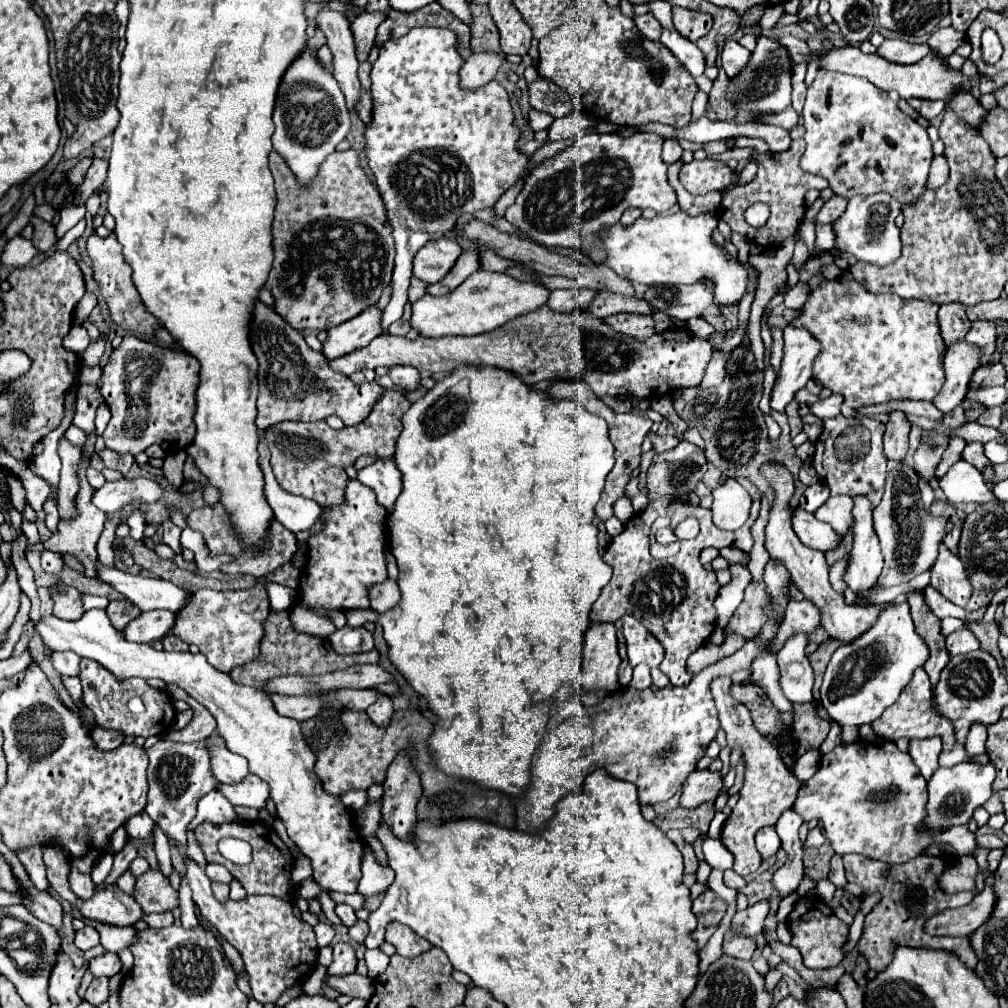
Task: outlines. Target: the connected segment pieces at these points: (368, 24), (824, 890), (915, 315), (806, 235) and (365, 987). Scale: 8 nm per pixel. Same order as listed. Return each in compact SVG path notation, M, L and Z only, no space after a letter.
M361 13L351 25L351 33L355 39L355 51L359 61L367 61L369 51L375 43L375 31L379 23L385 19L383 13Z
M823 879L817 883L816 892L823 901L830 901L834 897L836 889L829 879Z
M845 273L835 281L825 279L817 289L813 289L801 307L801 315L795 317L789 325L811 331L813 337L821 343L821 351L813 361L813 379L817 379L823 387L829 387L833 393L843 395L845 405L855 409L859 405L875 405L891 399L931 401L945 383L945 343L939 335L937 309L937 303L869 293L853 279L851 273Z
M817 199L813 205L809 205L805 210L805 217L802 221L803 224L799 227L799 238L805 243L809 251L813 248L815 243L814 218L815 215L819 213L821 205L823 205L823 199Z
M357 973L349 975L349 977L325 977L325 981L339 993L345 993L345 995L351 995L351 997L359 997L359 999L365 999L369 1001L375 993L375 987L373 987L373 981L369 977L361 977Z

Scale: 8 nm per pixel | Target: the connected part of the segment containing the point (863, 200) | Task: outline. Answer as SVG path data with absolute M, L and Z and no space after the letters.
M879 191L877 195L857 195L847 203L847 211L839 217L835 223L837 233L837 251L843 257L855 257L859 261L867 261L873 265L887 265L889 261L895 261L901 255L901 241L899 241L899 229L895 227L895 217L901 213L901 203L893 199L889 193Z

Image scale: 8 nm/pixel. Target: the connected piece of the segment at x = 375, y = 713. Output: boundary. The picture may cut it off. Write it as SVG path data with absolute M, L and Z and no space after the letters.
M379 693L377 701L367 707L367 715L375 725L389 725L391 715L393 715L393 703L391 697L385 693Z

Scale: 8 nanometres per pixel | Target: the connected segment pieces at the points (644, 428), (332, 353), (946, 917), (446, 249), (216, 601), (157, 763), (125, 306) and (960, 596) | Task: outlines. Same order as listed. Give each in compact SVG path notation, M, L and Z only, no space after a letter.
M553 383L553 385L549 385L547 395L553 397L553 399L565 397L565 399L569 399L569 401L575 401L579 407L587 409L589 413L603 417L603 419L607 421L607 425L609 425L609 437L611 437L611 443L615 445L615 459L617 459L617 461L615 461L615 467L613 467L613 469L609 471L609 475L607 475L605 489L603 489L601 499L599 499L599 503L597 503L597 507L595 507L595 515L597 515L601 521L607 521L609 517L613 517L613 501L625 495L625 485L629 483L633 469L639 465L639 459L641 459L641 453L643 453L643 451L641 451L641 443L643 443L643 437L649 433L653 421L647 419L647 417L635 415L635 413L631 413L631 411L629 411L629 413L615 413L615 411L611 411L597 395L571 393L571 383Z
M369 305L365 313L353 317L353 321L345 321L329 331L327 341L323 343L325 357L341 357L351 353L353 349L361 349L369 345L381 333L381 309L377 305Z
M993 872L985 882L983 893L979 893L969 905L947 909L941 913L935 913L931 919L925 921L925 933L929 935L949 935L949 937L967 937L973 933L973 929L979 929L993 909L993 889L995 880Z
M451 237L429 241L413 259L413 275L425 283L437 283L451 271L461 253L461 245Z
M283 563L281 567L277 567L273 573L267 573L263 577L257 579L257 583L249 589L243 589L243 591L213 591L213 589L201 589L193 595L193 601L179 613L177 617L177 625L173 629L173 635L179 637L181 641L189 643L189 645L197 645L199 649L203 649L203 655L207 657L207 661L217 667L219 671L225 671L229 673L233 667L237 665L245 665L249 661L253 661L259 653L259 643L263 639L263 623L269 615L269 595L267 595L267 589L265 585L267 583L281 583L281 585L287 585L287 587L293 587L297 589L299 587L299 571L293 569L291 563Z
M161 739L151 749L147 749L147 753L149 753L149 769L147 769L149 799L147 799L145 813L157 825L161 825L161 829L171 839L175 839L179 843L181 851L185 853L187 851L185 833L187 833L189 821L195 817L197 801L205 793L209 793L217 787L217 779L211 771L211 757L207 751L207 743L205 741L175 743L169 739Z
M113 233L107 239L101 239L99 235L91 235L87 241L87 251L89 251L89 257L93 259L93 271L95 271L95 279L99 283L99 293L107 299L107 305L111 311L111 321L129 333L153 337L155 329L161 325L151 313L145 313L145 305L131 281L133 271L125 263L125 259L121 255L121 245L113 237Z
M941 545L939 557L931 569L931 587L959 607L965 607L973 593L967 569L945 545Z

